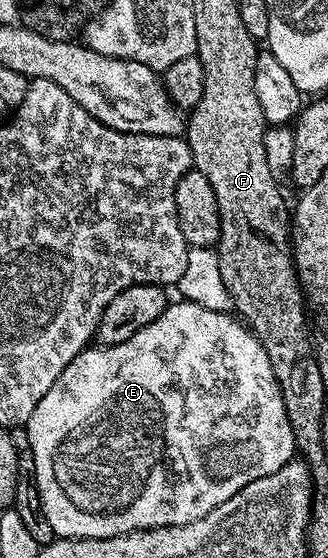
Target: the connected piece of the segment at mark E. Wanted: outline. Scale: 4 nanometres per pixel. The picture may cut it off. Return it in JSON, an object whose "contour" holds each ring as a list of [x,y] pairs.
{"contour":[[[187,301],[169,302],[158,321],[146,325],[146,329],[138,329],[134,337],[118,345],[92,345],[80,351],[78,357],[74,357],[74,361],[62,369],[58,381],[50,385],[50,393],[38,401],[38,409],[34,409],[29,417],[26,430],[34,457],[36,488],[42,509],[46,513],[46,521],[50,521],[50,529],[54,529],[56,536],[61,539],[105,539],[131,531],[193,523],[222,505],[222,501],[230,501],[230,497],[234,497],[238,489],[250,485],[250,481],[282,469],[282,465],[289,463],[297,454],[294,433],[286,417],[286,405],[274,377],[274,369],[270,369],[266,349],[262,349],[255,335],[239,318]]]}

